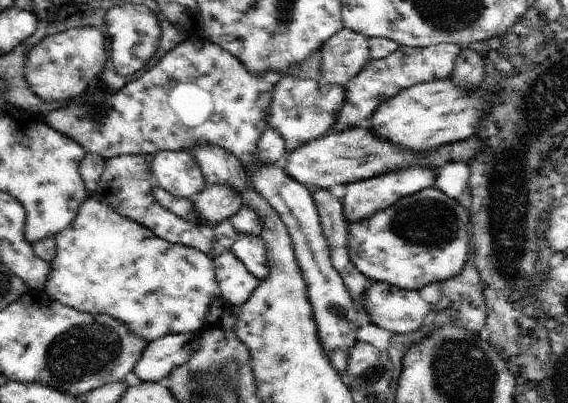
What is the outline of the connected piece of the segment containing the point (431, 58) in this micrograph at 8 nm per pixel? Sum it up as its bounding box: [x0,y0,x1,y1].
[329,44,463,132]

